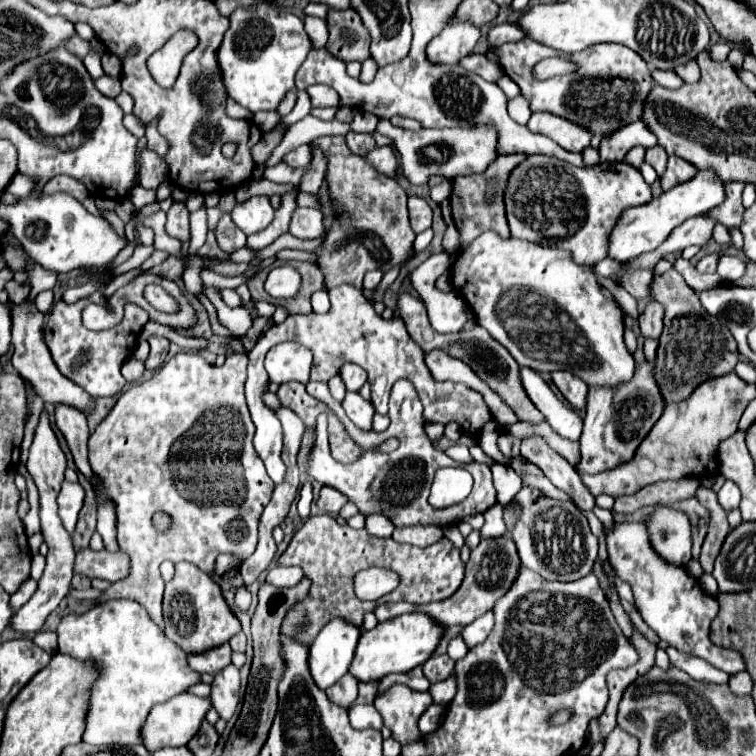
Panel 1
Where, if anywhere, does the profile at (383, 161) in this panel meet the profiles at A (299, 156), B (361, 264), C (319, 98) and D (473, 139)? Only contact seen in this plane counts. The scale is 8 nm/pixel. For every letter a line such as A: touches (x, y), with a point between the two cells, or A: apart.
A: apart
B: touches (377, 169)
C: apart
D: touches (395, 156)

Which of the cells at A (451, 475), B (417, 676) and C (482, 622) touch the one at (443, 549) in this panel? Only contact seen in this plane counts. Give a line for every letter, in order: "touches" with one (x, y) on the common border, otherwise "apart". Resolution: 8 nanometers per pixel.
A: apart
B: apart
C: apart

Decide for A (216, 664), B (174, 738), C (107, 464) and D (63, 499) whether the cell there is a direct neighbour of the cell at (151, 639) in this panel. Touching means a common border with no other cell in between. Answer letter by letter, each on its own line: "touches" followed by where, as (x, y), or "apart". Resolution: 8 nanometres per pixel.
A: touches (189, 665)
B: touches (150, 710)
C: touches (139, 604)
D: apart

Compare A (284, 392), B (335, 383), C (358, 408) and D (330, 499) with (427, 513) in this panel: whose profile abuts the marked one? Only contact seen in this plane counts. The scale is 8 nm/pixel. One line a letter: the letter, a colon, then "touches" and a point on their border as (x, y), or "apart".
A: touches (315, 442)
B: touches (332, 395)
C: touches (352, 421)
D: touches (337, 490)

